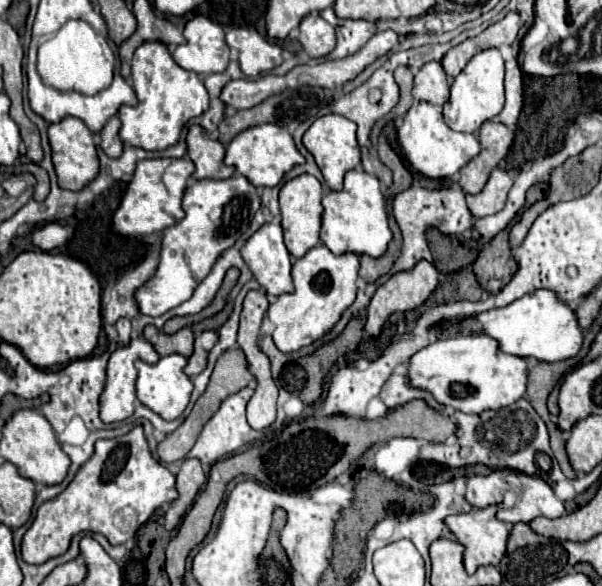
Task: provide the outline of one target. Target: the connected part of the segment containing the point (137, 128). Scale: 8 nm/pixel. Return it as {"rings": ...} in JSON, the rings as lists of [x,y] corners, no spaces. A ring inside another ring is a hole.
{"rings":[[[146,41],[136,49],[132,59],[132,85],[138,95],[138,105],[120,107],[118,111],[122,121],[120,137],[132,147],[162,151],[170,145],[176,145],[182,127],[192,117],[198,117],[208,109],[208,91],[204,89],[202,77],[176,65],[168,47],[160,41]]]}

